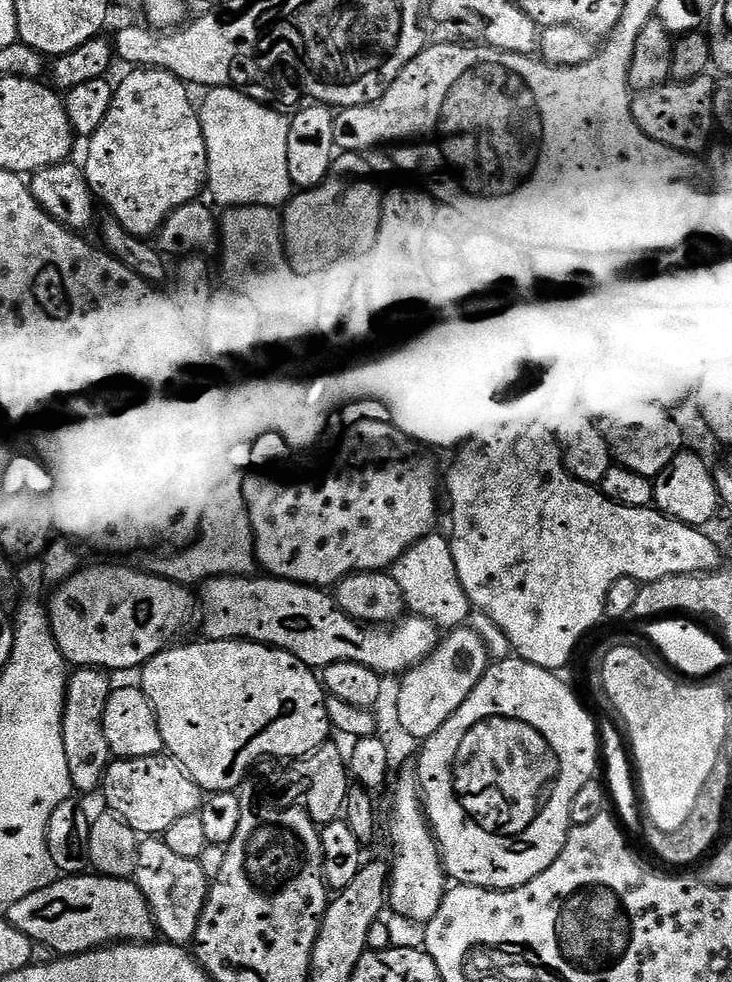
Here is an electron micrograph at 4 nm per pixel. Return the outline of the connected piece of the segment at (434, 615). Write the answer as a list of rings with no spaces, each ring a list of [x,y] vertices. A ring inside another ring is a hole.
[[[434,534],[409,549],[407,555],[394,566],[394,575],[398,586],[402,586],[404,602],[411,615],[429,620],[440,630],[463,628],[469,623],[474,609],[466,590],[462,590],[462,582],[454,566],[452,546],[445,537],[443,540],[439,534]]]

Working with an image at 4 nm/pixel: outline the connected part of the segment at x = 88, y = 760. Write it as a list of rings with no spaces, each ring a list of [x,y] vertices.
[[[82,668],[73,671],[68,681],[68,703],[64,709],[62,742],[66,746],[66,766],[70,766],[70,782],[77,793],[99,793],[106,770],[114,759],[106,742],[104,729],[106,702],[114,687],[113,681],[110,682],[107,678],[109,679],[99,668]]]

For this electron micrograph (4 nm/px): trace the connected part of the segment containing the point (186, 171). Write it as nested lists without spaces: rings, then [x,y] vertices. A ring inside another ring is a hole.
[[[136,66],[129,72],[132,73],[121,84],[115,85],[106,118],[102,118],[98,130],[87,137],[88,153],[82,159],[82,171],[93,197],[99,203],[101,200],[107,211],[114,213],[125,230],[148,238],[151,232],[161,231],[173,209],[201,195],[199,192],[202,192],[208,178],[206,138],[202,134],[197,105],[192,105],[188,97],[189,85],[165,68]]]

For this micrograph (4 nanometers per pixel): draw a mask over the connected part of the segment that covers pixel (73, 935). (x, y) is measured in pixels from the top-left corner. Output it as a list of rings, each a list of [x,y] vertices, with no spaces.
[[[81,874],[58,878],[50,886],[7,905],[6,919],[30,937],[33,945],[41,944],[60,958],[114,944],[146,944],[158,936],[142,890],[131,879],[118,876]]]

